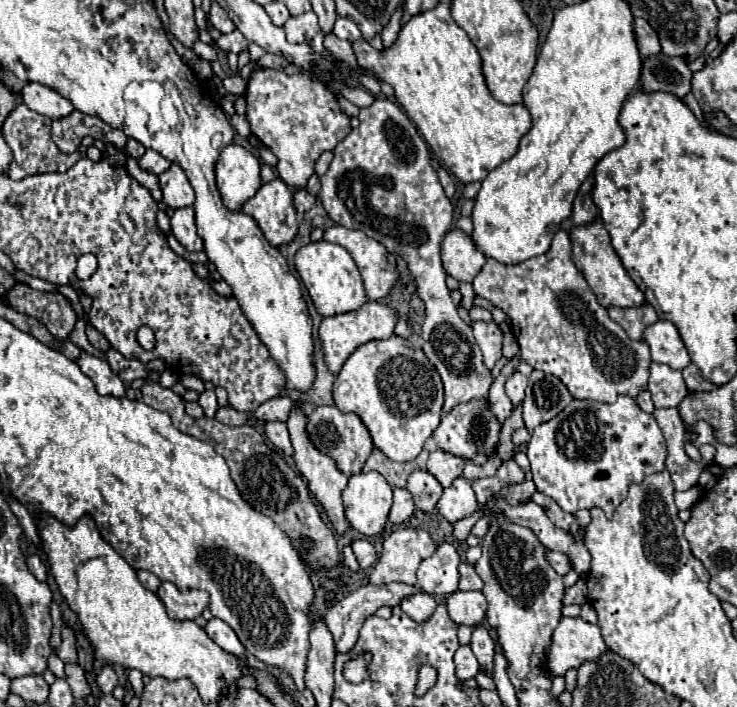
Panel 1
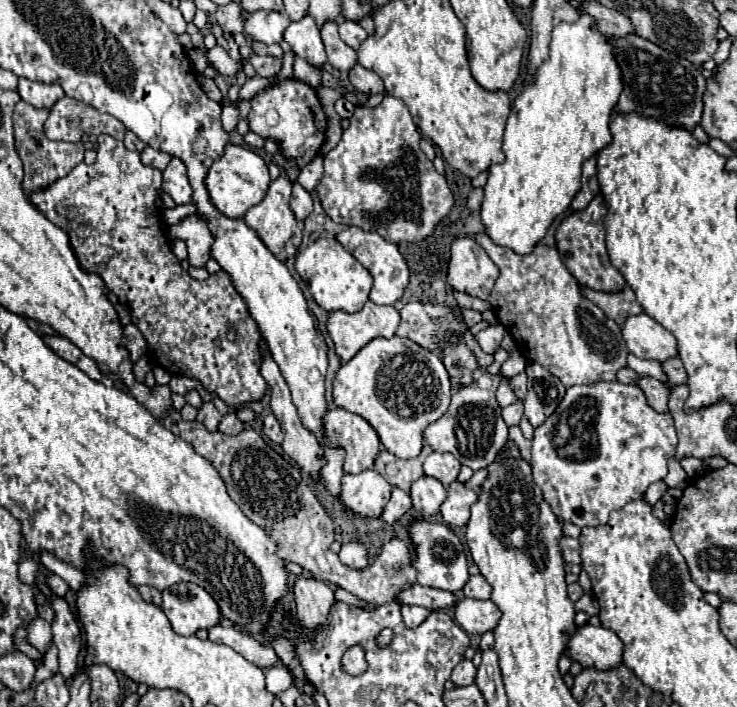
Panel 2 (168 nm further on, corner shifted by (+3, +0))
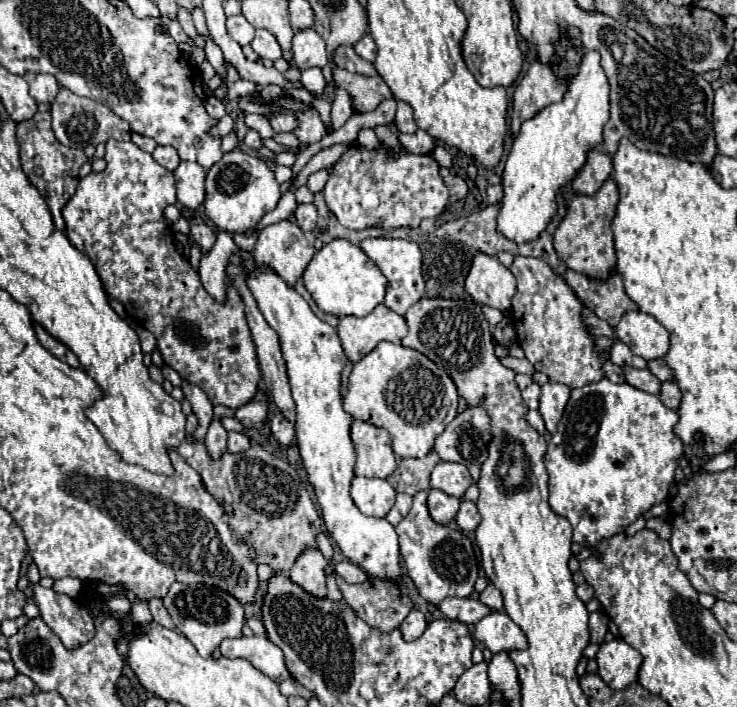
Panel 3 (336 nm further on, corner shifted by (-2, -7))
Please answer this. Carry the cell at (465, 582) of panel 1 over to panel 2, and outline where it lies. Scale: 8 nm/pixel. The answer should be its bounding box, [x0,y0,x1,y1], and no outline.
[464,574,490,600]

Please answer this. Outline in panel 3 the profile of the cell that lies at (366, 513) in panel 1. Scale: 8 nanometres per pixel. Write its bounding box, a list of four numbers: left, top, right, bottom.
[351,477,395,517]

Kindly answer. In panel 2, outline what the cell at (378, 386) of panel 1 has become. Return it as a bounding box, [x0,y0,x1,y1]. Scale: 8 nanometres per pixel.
[334,336,450,458]

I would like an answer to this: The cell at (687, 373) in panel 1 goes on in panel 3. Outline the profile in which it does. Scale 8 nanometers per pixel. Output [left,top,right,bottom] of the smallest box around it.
[649,359,673,381]

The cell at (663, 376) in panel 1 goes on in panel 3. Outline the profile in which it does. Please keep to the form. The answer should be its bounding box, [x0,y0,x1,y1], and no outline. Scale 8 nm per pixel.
[611,341,647,369]

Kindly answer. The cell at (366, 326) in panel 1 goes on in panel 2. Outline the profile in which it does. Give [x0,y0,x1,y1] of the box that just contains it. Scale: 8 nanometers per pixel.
[326,302,400,362]

